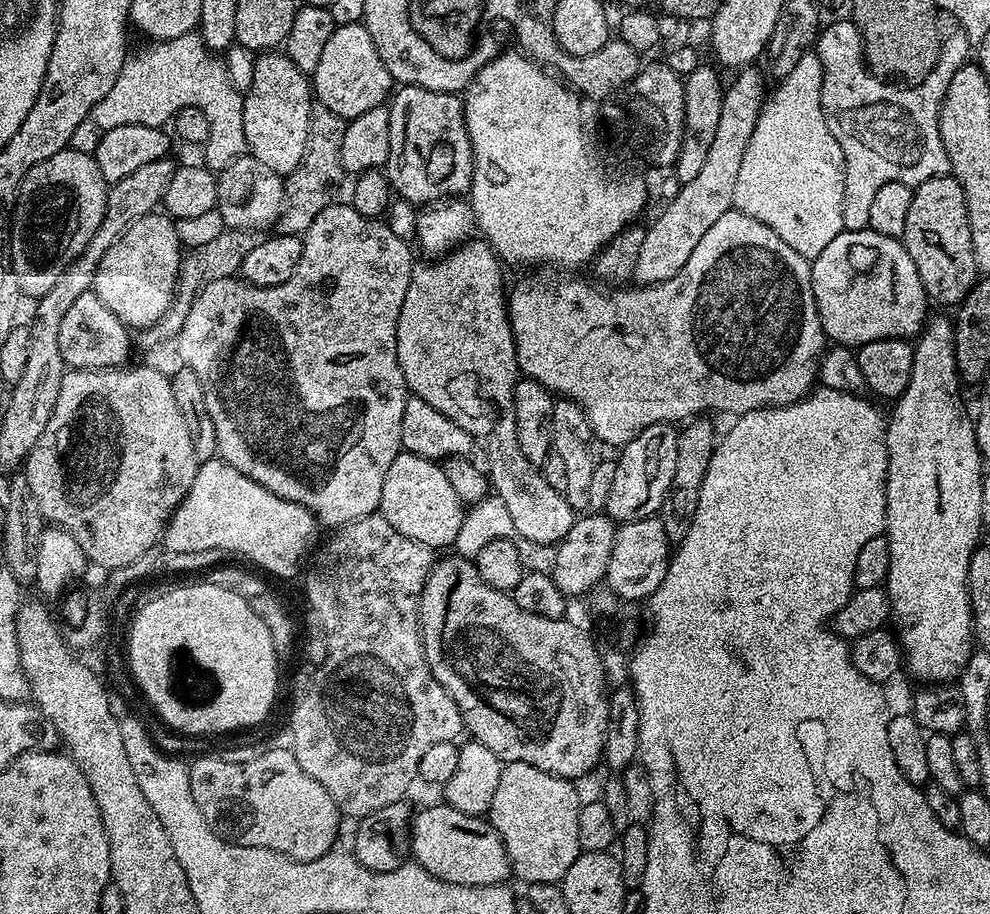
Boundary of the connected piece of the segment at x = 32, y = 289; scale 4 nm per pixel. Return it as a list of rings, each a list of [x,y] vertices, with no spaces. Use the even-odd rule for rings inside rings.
[[[69,146],[58,150],[46,162],[38,162],[30,174],[20,184],[20,197],[16,199],[16,211],[10,221],[10,259],[12,273],[21,293],[25,297],[39,298],[62,278],[62,272],[70,266],[72,260],[82,254],[82,250],[94,238],[98,226],[102,226],[102,218],[108,205],[109,183],[102,178],[102,170],[98,170],[98,162],[91,151],[83,152],[77,146]]]

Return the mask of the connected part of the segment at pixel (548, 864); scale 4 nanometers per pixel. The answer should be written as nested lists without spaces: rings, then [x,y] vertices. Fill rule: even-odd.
[[[526,762],[504,764],[502,774],[498,778],[498,790],[494,790],[494,802],[490,802],[486,816],[492,829],[500,835],[506,846],[511,875],[524,880],[525,885],[538,882],[560,884],[566,870],[570,870],[570,866],[574,866],[574,862],[579,858],[582,849],[578,842],[578,810],[582,797],[576,793],[576,787],[573,781],[546,774]]]

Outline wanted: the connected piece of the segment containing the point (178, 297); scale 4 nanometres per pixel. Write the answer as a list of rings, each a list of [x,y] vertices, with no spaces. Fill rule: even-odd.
[[[225,230],[218,234],[218,238],[211,239],[204,246],[191,249],[180,261],[180,276],[176,279],[176,295],[172,298],[171,306],[166,310],[166,314],[162,314],[158,322],[154,322],[149,328],[139,333],[139,347],[141,344],[144,348],[152,348],[155,344],[162,343],[163,340],[171,341],[179,336],[182,322],[186,322],[186,314],[190,314],[190,306],[194,298],[198,298],[198,294],[207,286],[208,281],[236,276],[242,266],[242,258],[246,258],[246,254],[254,250],[256,241],[257,237],[251,231]]]

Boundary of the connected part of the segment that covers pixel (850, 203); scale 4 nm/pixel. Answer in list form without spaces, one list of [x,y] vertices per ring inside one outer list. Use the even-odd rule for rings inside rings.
[[[945,15],[942,20],[946,31],[940,42],[940,53],[934,70],[926,79],[911,86],[900,86],[897,92],[887,92],[885,81],[871,71],[864,58],[864,39],[856,31],[851,19],[836,20],[833,24],[825,23],[821,27],[814,45],[816,57],[822,62],[822,110],[826,122],[830,126],[830,134],[842,146],[844,155],[844,201],[842,202],[842,222],[850,232],[862,232],[870,222],[870,206],[874,194],[878,194],[886,182],[902,182],[913,186],[926,182],[935,176],[946,176],[951,173],[950,158],[946,154],[946,146],[942,146],[942,138],[938,130],[940,107],[946,98],[946,90],[950,90],[950,82],[954,82],[954,74],[969,63],[974,52],[974,41],[958,22],[958,18]]]

